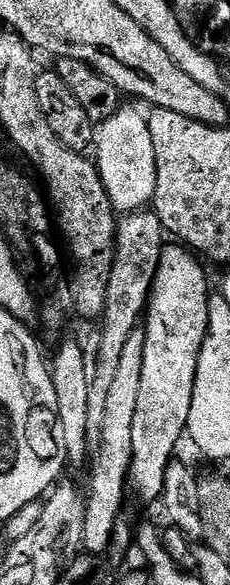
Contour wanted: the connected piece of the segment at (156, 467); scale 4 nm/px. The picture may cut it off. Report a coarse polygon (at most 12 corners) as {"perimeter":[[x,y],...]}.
{"perimeter":[[166,244],[143,317],[129,479],[162,496],[209,334],[209,277]]}

